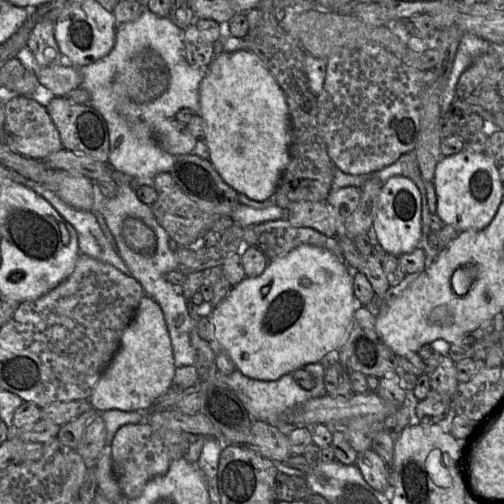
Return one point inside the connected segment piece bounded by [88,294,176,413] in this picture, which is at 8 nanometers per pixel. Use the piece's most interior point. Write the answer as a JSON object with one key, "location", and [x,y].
{"location":[142,369]}

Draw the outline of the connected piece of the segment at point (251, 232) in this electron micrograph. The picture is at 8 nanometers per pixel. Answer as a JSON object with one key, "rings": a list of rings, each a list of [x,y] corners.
{"rings":[[[287,220],[271,221],[249,225],[244,228],[243,246],[255,246],[269,261],[280,258],[301,245],[314,245],[324,248],[345,264],[336,237],[326,237],[315,229],[296,227]]]}

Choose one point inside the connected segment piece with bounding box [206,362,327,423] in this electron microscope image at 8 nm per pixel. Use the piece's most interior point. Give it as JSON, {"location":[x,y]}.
{"location":[265,401]}

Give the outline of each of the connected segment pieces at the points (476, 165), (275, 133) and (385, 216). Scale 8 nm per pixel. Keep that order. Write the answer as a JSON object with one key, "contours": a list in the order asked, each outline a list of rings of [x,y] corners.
{"contours":[[[[463,150],[456,155],[443,157],[437,165],[433,184],[437,196],[437,216],[446,225],[461,231],[486,228],[503,202],[503,182],[498,164],[484,152]]],[[[250,51],[223,52],[215,56],[205,69],[199,95],[205,121],[204,141],[215,170],[238,195],[259,202],[273,198],[290,160],[291,133],[285,95],[270,71]]],[[[393,176],[380,191],[372,229],[382,249],[394,256],[414,251],[422,236],[422,200],[416,184],[404,176]]]]}

